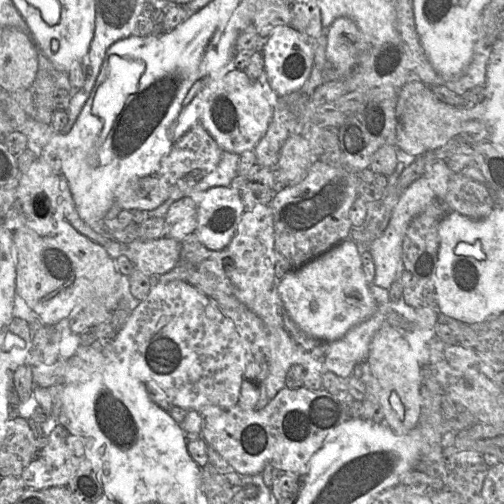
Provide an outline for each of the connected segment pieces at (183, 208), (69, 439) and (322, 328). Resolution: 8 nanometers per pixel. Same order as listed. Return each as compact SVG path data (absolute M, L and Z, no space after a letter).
M189 196L175 201L164 216L167 236L181 242L188 235L195 233L197 206L198 202Z
M53 424L46 445L19 477L29 489L67 486L83 458L81 440L63 425Z
M349 237L288 273L277 284L277 290L295 324L307 335L325 342L343 337L379 308L365 279L360 248Z

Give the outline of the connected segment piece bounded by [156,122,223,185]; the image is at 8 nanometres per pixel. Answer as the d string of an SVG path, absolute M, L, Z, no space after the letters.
M198 122L163 157L156 175L171 185L194 169L209 174L218 165L223 150Z

